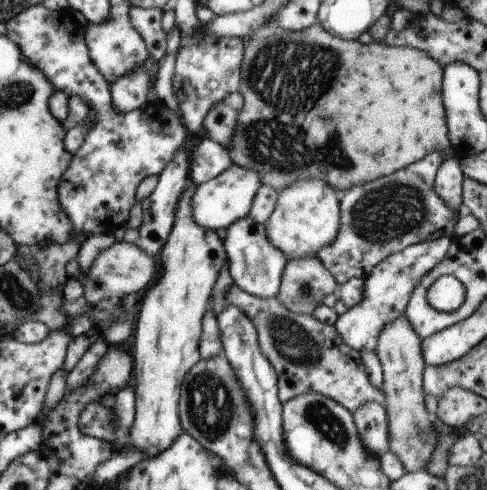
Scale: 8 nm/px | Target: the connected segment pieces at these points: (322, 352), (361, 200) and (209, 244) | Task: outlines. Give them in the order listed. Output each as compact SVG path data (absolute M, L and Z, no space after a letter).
M235 284L229 288L225 302L241 308L253 322L257 330L257 344L277 372L277 394L281 404L293 396L315 392L335 400L351 414L365 404L381 404L385 408L387 398L383 386L375 388L369 384L361 354L349 348L341 336L337 336L335 326L323 324L313 316L293 314L277 298L259 300Z
M431 152L421 160L409 164L407 168L377 178L369 184L349 188L339 196L341 226L337 230L337 238L329 248L317 254L323 268L335 278L337 286L343 286L353 278L367 280L367 276L379 262L383 262L391 254L405 250L407 246L441 236L453 240L453 230L463 210L453 212L449 204L445 204L445 200L441 200L441 196L433 190L441 162L443 154Z
M189 184L177 202L171 232L161 248L161 276L137 304L137 320L133 330L133 376L135 382L135 420L131 424L131 448L139 450L145 460L157 458L181 434L179 394L183 376L193 368L199 356L201 318L211 300L211 288L219 266L227 260L225 246L215 232L197 226L191 220L191 196L197 186Z

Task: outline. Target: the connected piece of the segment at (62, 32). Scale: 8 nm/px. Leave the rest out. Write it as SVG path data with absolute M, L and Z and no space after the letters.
M37 4L31 6L23 12L19 12L17 16L13 16L9 22L5 22L7 28L7 38L13 40L19 46L19 52L23 54L25 62L29 62L31 66L37 68L37 72L41 72L49 84L55 88L55 92L63 92L67 98L79 98L81 102L87 104L89 108L89 128L87 128L87 136L85 142L79 146L79 150L73 154L67 170L61 174L59 182L57 182L57 200L59 200L59 208L65 212L65 216L69 218L71 224L71 242L83 242L89 236L97 236L97 234L109 234L115 232L119 226L127 224L127 214L129 208L135 204L133 194L137 184L151 174L161 174L163 168L171 162L171 158L177 154L179 146L185 140L185 132L187 128L181 122L181 116L173 110L163 106L161 102L155 104L143 104L137 110L119 114L113 108L111 102L111 88L109 82L105 80L105 76L95 68L93 60L89 58L89 50L83 38L83 28L75 22L73 12L69 8L53 12L49 8L45 8L45 4Z

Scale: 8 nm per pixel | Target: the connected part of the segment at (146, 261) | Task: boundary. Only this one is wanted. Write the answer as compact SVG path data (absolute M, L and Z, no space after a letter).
M115 242L107 250L103 250L91 264L89 276L81 280L83 284L83 298L87 300L89 308L95 308L101 300L121 300L129 294L135 294L143 288L147 288L149 280L155 276L155 260L141 250L139 246L127 244L127 242Z

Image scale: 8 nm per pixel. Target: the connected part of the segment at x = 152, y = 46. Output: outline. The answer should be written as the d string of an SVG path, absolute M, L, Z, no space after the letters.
M129 8L129 18L133 28L141 34L149 56L161 60L161 56L167 52L165 32L161 30L161 10Z

